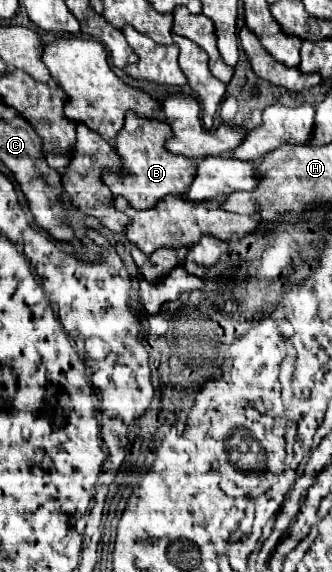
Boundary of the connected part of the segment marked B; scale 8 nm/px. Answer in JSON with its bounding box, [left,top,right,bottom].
[104,116,196,208]

